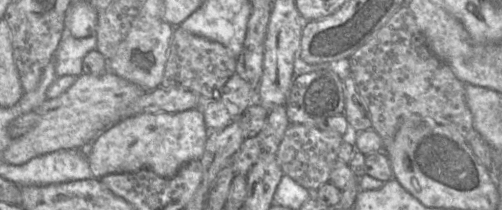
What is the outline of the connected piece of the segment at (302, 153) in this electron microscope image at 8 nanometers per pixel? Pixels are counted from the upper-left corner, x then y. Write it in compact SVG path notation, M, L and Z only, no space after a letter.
M291 124L285 131L276 153L278 164L284 174L306 189L318 189L330 182L330 173L338 159L343 137L337 132L321 131L318 127Z

